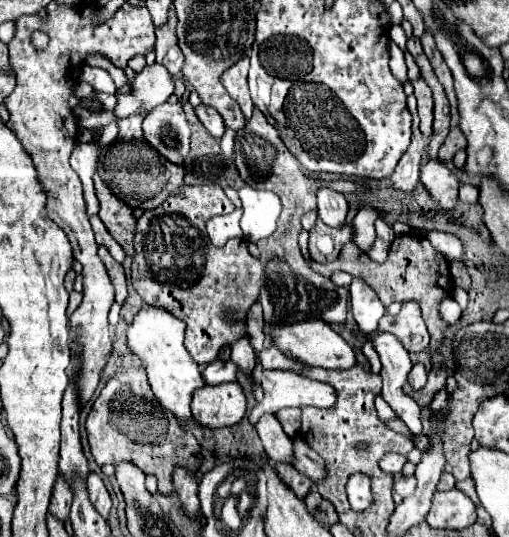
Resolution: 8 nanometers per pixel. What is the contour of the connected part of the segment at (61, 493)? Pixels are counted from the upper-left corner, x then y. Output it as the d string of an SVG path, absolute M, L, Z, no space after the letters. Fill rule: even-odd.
M58 477L56 485L54 485L54 491L52 491L52 501L50 501L50 513L60 519L60 521L66 521L68 515L70 515L70 501L72 501L72 491L68 487L68 483Z

